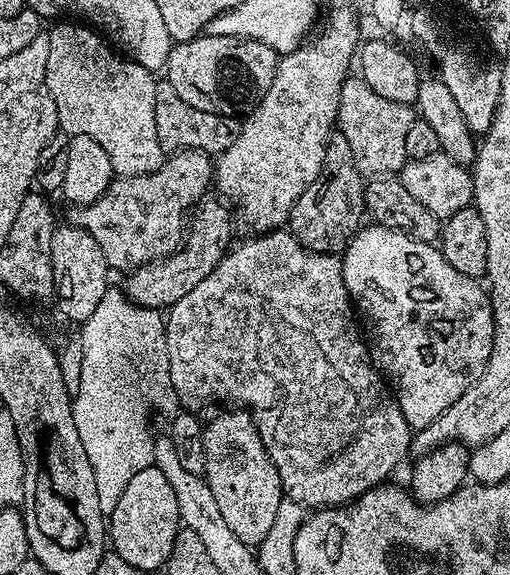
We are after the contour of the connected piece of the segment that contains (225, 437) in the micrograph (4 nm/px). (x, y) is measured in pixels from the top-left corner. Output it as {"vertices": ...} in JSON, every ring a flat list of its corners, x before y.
{"vertices":[[234,406,229,410,218,410,214,417,205,421,202,429,202,441,206,450,206,471,204,473,208,486,216,497,220,509,220,515,228,522,229,528,240,538,240,542,257,546,268,538,268,532,272,530,272,522,276,522,276,510,280,510,284,493,280,474,264,446,264,442,258,433,258,427,254,425,254,417,249,411]]}

